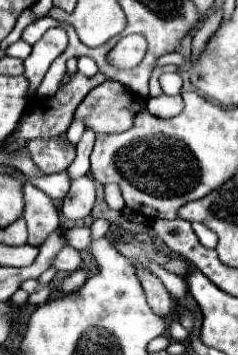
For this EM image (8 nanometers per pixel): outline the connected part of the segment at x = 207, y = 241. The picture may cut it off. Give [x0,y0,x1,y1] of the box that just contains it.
[193,223,217,249]

